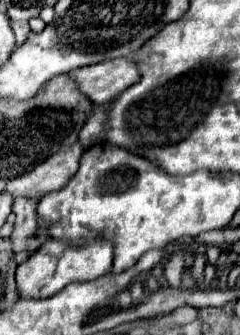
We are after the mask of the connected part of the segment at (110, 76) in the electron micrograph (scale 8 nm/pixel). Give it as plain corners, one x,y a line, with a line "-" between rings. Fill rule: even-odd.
116,58
116,62
98,62
96,66
84,66
80,70
72,70
70,74
76,84
80,86
80,90
96,104
108,104
110,100
114,100
118,94
122,94
126,88
134,86
136,82
140,82
140,70
136,68
136,62
132,58

